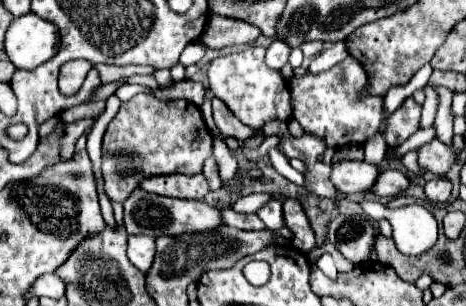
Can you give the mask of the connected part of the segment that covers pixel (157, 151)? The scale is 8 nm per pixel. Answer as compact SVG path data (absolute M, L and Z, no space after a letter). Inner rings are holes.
M137 94L131 100L123 102L117 116L111 120L105 136L103 136L103 182L105 194L111 202L123 204L139 184L149 176L165 176L181 172L185 176L199 174L205 158L213 156L213 136L205 128L205 120L201 110L187 100L157 100L151 94Z

